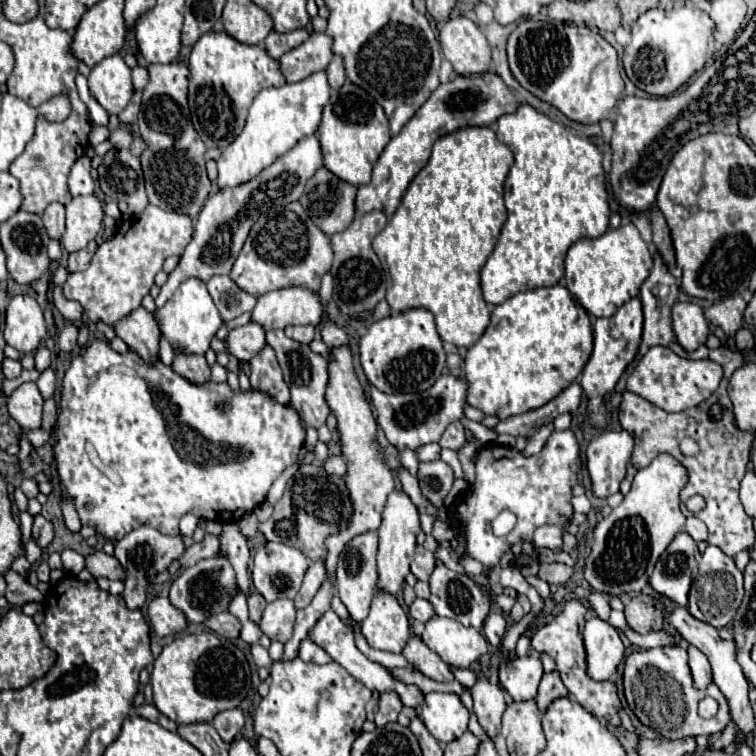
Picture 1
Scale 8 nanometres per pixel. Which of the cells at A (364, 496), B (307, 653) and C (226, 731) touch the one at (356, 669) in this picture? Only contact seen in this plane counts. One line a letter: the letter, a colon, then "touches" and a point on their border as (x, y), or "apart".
A: touches (318, 620)
B: touches (322, 648)
C: apart

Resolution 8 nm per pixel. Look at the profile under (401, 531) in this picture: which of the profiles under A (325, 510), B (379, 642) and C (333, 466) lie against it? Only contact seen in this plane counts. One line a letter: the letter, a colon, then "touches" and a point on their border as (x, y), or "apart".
A: apart
B: touches (388, 593)
C: apart

